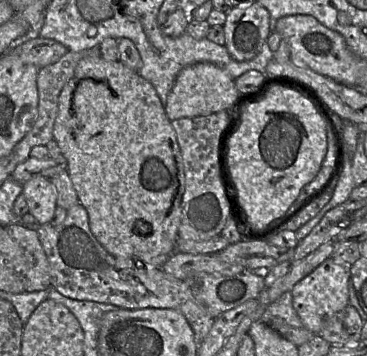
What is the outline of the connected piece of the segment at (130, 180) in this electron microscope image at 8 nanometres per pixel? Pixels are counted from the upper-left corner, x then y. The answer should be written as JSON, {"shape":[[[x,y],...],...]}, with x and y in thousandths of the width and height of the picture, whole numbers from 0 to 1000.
{"shape":[[[270,140],[245,146],[207,183],[196,219],[174,239],[158,281],[158,317],[144,354],[144,393],[183,449],[183,480],[210,542],[215,570],[234,587],[243,640],[262,674],[316,722],[384,733],[441,753],[450,736],[480,708],[485,640],[496,601],[496,553],[504,534],[504,494],[490,416],[477,368],[455,331],[444,295],[417,239],[332,174],[292,171],[272,157]]]}

